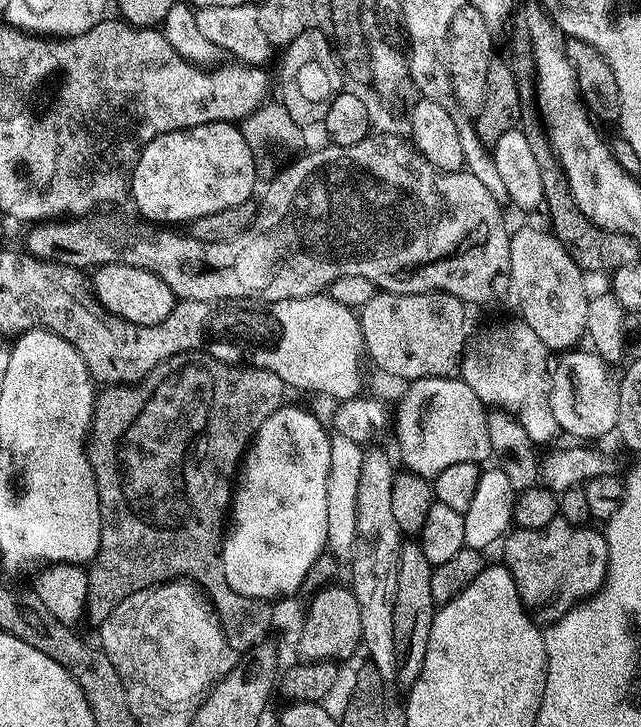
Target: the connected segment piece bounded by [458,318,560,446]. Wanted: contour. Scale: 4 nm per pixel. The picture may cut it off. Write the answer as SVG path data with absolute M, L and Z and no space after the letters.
M523 319L508 320L505 324L492 324L489 328L484 328L476 337L467 341L464 357L458 364L458 376L478 394L478 398L486 406L501 408L504 412L509 412L518 422L522 422L522 427L526 429L526 434L538 446L544 445L546 440L552 440L558 436L560 427L554 418L554 410L550 410L550 398L548 390L550 387L550 360L548 356L550 349L530 326L525 324Z

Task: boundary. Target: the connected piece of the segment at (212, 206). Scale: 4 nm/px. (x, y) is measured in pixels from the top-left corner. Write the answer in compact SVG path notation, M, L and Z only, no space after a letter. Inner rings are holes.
M226 120L162 134L140 149L140 157L132 168L131 203L136 203L145 221L157 220L160 226L184 226L208 214L218 214L218 210L230 210L230 206L252 200L252 191L256 188L256 156L251 147L243 131Z

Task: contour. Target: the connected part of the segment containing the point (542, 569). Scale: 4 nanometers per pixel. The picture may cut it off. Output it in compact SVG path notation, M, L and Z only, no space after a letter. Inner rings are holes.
M557 518L538 530L516 528L509 531L508 535L504 537L503 548L502 563L510 570L514 582L518 586L524 609L533 620L544 626L560 620L576 605L584 603L589 596L595 596L603 588L604 580L608 576L608 543L603 531L595 532L592 526L571 524Z

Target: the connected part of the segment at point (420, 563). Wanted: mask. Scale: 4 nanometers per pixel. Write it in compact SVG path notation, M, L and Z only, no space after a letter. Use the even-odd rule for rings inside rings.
M408 538L400 545L398 558L398 594L394 594L394 650L397 654L396 679L404 690L412 688L422 674L422 662L426 662L426 642L430 642L430 626L436 617L438 605L430 594L430 578L433 564L422 554L422 546Z

